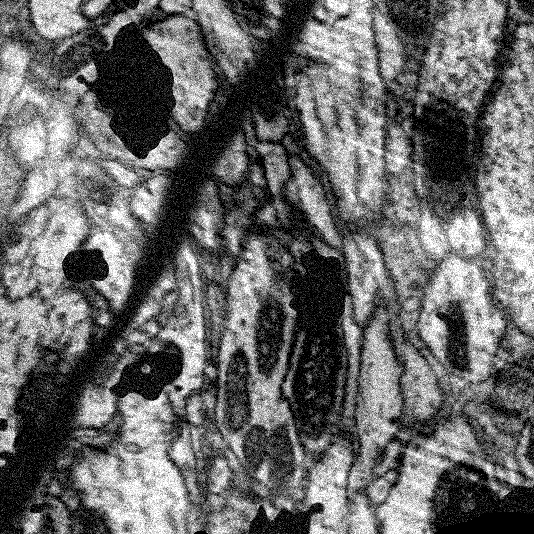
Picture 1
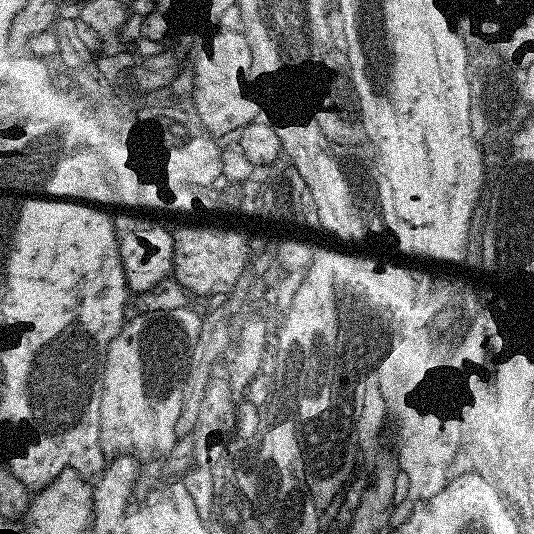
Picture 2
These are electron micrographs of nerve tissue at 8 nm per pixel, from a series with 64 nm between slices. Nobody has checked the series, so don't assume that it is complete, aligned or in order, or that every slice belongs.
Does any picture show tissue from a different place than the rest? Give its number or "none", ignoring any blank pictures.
none

